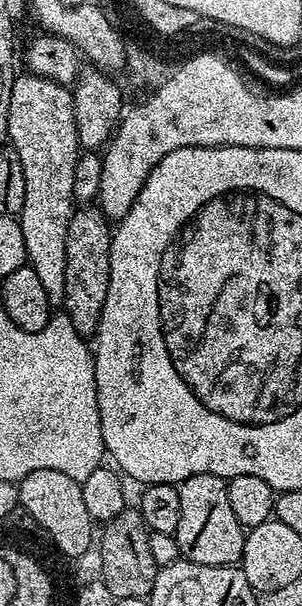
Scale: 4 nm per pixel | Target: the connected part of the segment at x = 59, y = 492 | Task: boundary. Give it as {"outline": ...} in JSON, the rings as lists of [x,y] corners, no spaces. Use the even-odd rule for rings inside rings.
{"outline":[[[45,469],[29,472],[29,476],[20,478],[17,485],[19,506],[27,509],[26,513],[29,516],[39,518],[47,529],[55,534],[55,540],[67,553],[78,554],[85,545],[93,544],[93,523],[88,510],[85,509],[85,499],[81,497],[80,483],[65,476],[65,472]]]}

